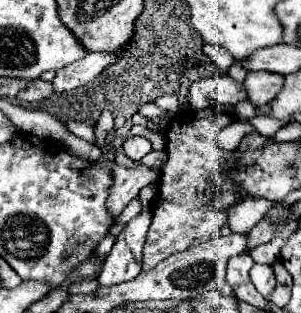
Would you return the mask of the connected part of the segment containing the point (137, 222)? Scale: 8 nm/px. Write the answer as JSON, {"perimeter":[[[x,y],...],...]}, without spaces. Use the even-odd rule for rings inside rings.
{"perimeter":[[[142,210],[140,216],[130,220],[126,228],[118,234],[108,258],[104,260],[98,282],[104,286],[122,284],[136,278],[142,272],[142,246],[152,220],[150,210]]]}

